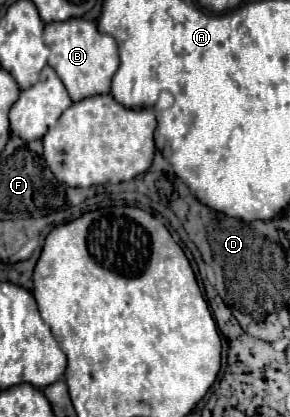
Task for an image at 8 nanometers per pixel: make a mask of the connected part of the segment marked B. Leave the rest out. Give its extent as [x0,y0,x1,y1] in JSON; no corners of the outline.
[43,18,119,102]

